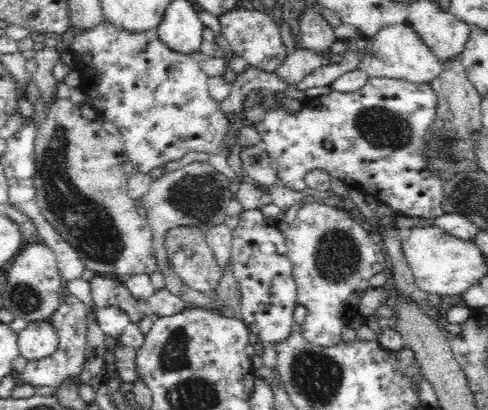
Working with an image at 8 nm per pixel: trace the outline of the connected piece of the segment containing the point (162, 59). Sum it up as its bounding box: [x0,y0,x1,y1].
[69,18,230,174]

